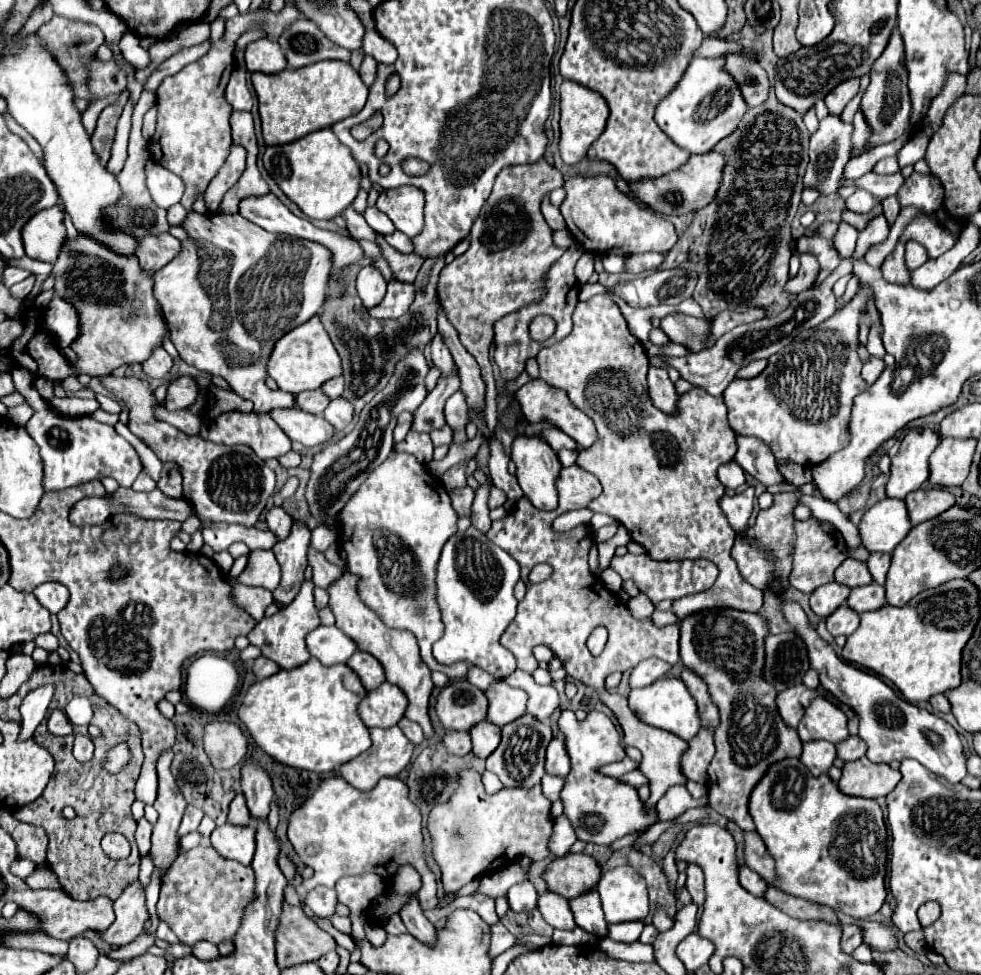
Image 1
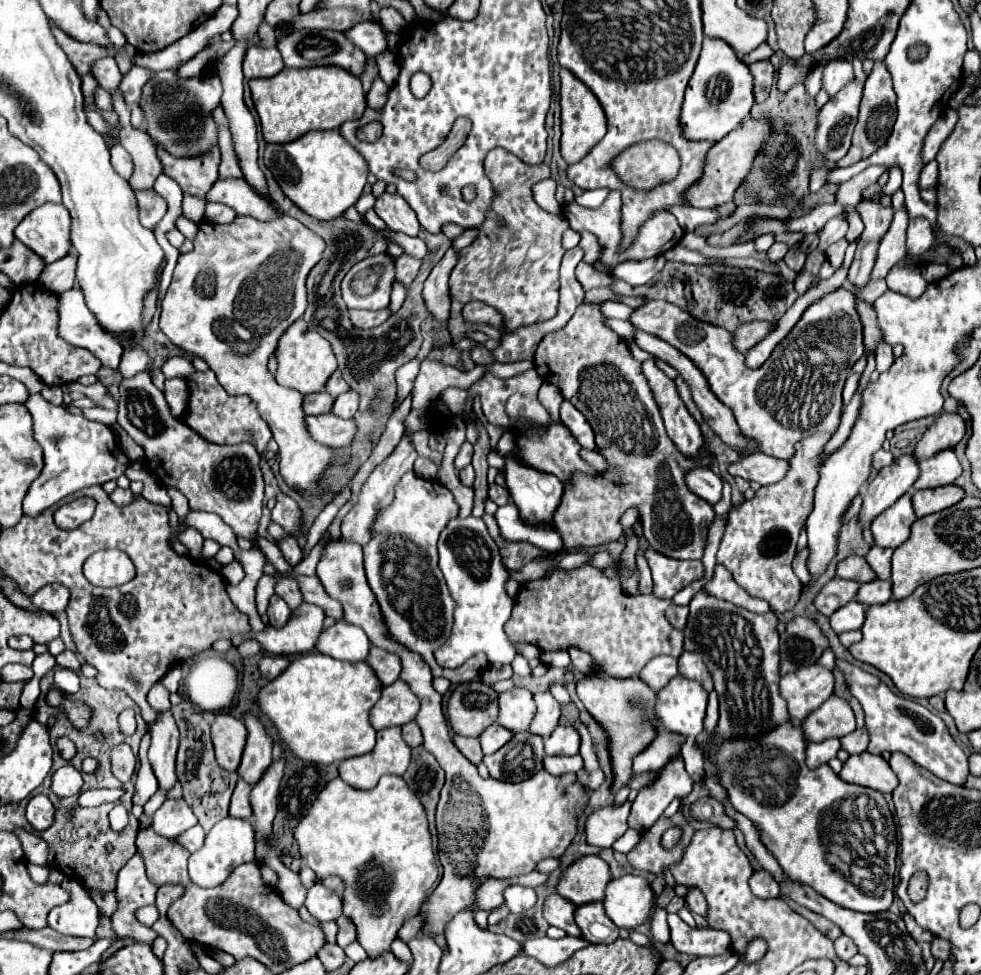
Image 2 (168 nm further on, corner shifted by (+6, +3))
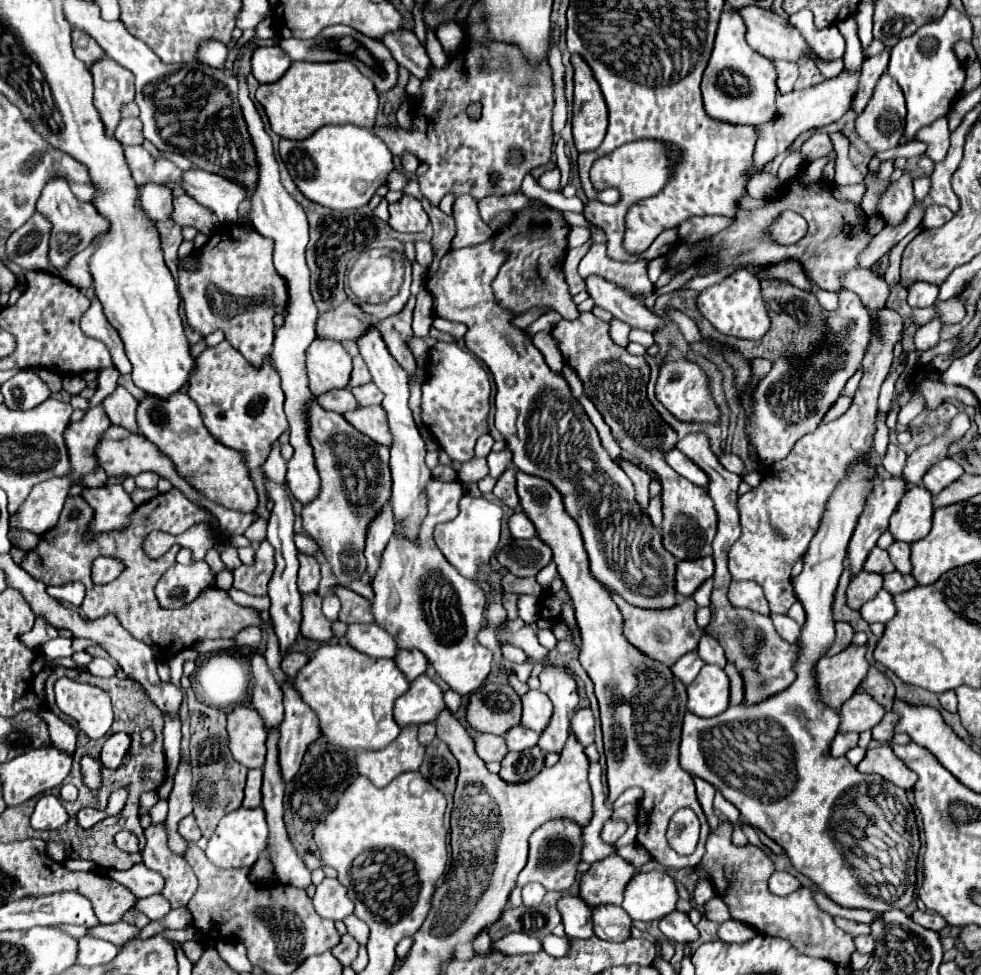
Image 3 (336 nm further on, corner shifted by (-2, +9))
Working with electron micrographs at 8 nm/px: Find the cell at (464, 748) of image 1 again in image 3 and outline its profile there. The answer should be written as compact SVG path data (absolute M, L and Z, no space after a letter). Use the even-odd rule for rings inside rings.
M481 733L475 737L475 751L485 763L489 763L489 761L501 761L509 749L503 737Z

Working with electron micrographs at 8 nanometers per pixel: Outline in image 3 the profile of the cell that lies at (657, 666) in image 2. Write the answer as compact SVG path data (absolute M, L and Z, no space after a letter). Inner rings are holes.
M693 651L693 653L683 655L681 661L677 661L677 663L671 667L671 671L673 671L673 675L679 677L685 685L689 685L689 683L699 675L699 671L701 671L703 665L705 665L705 663L701 661L701 657Z

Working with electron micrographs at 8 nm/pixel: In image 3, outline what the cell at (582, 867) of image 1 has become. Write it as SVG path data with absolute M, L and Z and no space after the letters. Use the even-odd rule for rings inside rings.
M611 855L593 863L591 869L581 875L581 897L591 907L621 905L625 885L633 875L633 865L629 865L619 855Z

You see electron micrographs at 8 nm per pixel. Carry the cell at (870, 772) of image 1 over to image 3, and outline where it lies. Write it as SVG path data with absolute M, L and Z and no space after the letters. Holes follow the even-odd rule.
M881 745L877 749L869 749L865 759L857 765L861 773L877 773L883 779L895 783L897 787L911 791L917 783L917 773L909 771L905 763L901 763L889 745Z

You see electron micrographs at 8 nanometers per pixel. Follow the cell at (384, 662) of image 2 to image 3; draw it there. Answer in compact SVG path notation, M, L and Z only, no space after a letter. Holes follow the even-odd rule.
M401 649L401 651L397 651L395 663L405 673L405 677L409 681L415 681L417 677L421 677L425 673L425 669L427 669L427 659L417 649L405 649L405 651Z

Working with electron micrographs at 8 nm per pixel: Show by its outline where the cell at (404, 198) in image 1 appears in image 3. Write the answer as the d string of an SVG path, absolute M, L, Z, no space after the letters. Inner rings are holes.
M405 195L399 203L389 205L389 225L399 233L419 233L425 231L429 217L421 207L421 201Z

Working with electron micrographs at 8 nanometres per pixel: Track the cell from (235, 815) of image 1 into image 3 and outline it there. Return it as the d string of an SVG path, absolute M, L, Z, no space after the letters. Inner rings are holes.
M249 769L243 807L251 807L251 809L253 807L261 807L261 779L263 779L263 771L261 769Z

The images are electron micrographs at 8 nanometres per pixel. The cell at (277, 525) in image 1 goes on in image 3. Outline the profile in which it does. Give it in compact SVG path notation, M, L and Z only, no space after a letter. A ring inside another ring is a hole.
M299 553L299 591L301 595L305 593L317 593L319 589L319 581L321 581L321 571L319 571L319 563L309 557L309 555L303 555Z

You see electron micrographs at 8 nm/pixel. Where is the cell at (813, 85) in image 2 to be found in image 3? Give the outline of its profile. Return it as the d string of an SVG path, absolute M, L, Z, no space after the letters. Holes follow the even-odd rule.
M807 9L791 15L789 23L801 31L801 35L809 41L809 45L815 49L815 53L821 59L831 61L831 59L843 57L845 39L843 39L843 35L839 33L839 29L835 25L831 25L827 29L817 29L813 25L813 13L809 13Z

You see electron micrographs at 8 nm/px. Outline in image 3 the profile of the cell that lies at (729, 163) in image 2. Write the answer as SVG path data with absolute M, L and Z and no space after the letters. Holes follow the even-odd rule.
M841 71L839 77L833 79L825 79L819 85L801 89L801 91L791 91L787 95L779 95L777 97L777 107L779 107L779 115L777 121L765 123L759 127L759 139L757 139L757 147L755 147L755 169L761 171L765 163L769 163L775 155L783 153L803 131L813 129L813 127L825 127L829 123L839 121L853 103L853 97L857 95L857 85L859 85L859 75L861 71Z

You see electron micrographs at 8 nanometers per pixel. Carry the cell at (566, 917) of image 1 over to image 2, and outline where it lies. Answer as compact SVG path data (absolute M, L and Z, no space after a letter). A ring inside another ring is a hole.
M549 895L543 903L543 917L547 919L547 923L575 937L575 935L581 935L581 931L573 919L573 911L575 911L575 905L563 899L561 895Z

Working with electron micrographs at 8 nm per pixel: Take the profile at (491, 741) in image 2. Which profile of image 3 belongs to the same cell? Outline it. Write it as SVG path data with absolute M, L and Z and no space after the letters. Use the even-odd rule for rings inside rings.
M517 725L515 729L511 729L511 731L505 735L505 741L507 741L509 751L521 751L521 749L531 749L531 747L535 747L537 741L539 741L539 735L533 733L531 729L525 729L523 725Z

